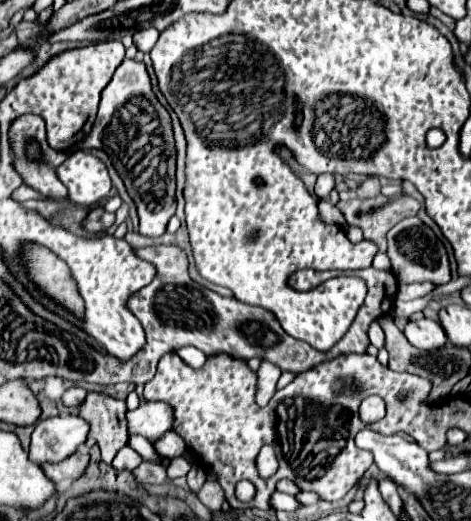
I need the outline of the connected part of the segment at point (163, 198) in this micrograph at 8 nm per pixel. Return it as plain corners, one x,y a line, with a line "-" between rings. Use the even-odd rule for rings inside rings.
124,59
118,65
112,81
102,91
98,117
84,147
104,149
110,155
112,165
138,207
140,233
160,237
176,211
176,141
170,113
156,99
142,61

